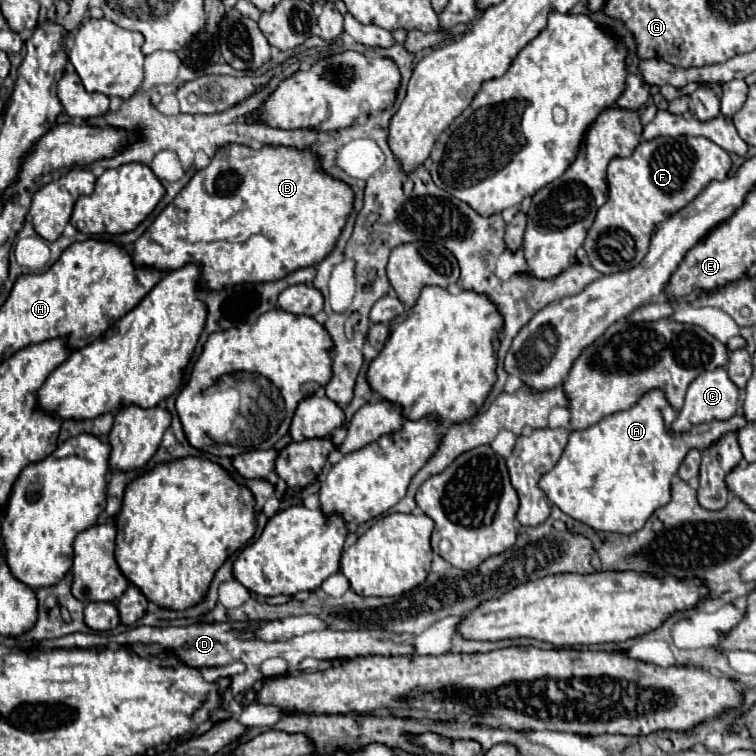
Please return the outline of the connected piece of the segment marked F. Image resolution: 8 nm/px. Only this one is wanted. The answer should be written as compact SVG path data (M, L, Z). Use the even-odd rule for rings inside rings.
M701 136L643 140L629 158L613 158L607 168L609 200L597 212L591 234L583 244L591 266L601 274L637 266L649 250L653 228L693 202L713 180L725 180L729 170L729 154Z

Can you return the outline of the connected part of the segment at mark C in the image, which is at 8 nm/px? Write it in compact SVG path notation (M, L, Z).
M717 368L717 370L711 370L711 372L703 372L699 374L687 388L687 396L685 396L685 404L683 408L679 410L675 422L671 424L671 430L675 434L681 434L681 432L687 432L691 430L695 424L701 424L701 422L711 422L711 420L727 420L731 418L735 412L737 412L737 396L739 396L739 390L737 386L733 386L733 382L729 380L727 376L727 370L725 368Z

